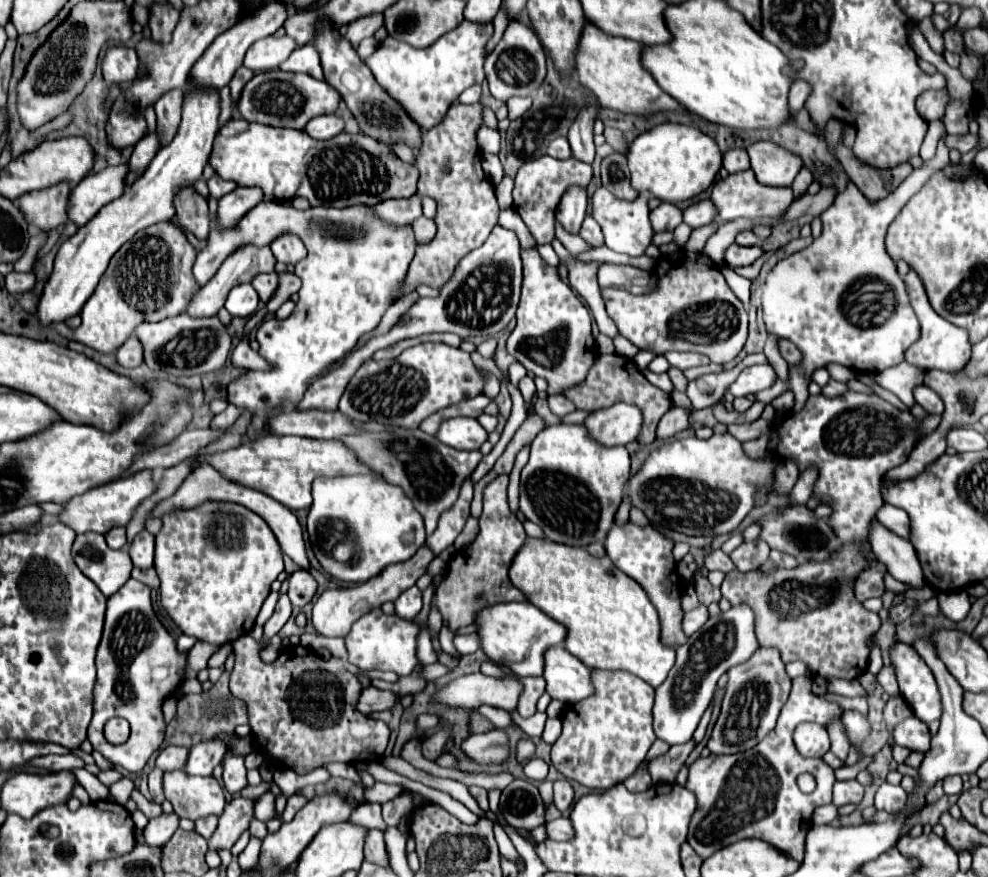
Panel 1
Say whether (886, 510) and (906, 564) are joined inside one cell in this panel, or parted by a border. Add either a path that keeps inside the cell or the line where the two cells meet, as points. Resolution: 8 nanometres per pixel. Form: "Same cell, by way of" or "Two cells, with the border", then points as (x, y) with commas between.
Two cells, with the border (877, 521), (881, 525), (883, 525), (885, 529), (888, 529), (888, 532), (893, 532), (896, 536), (902, 537), (904, 540), (910, 541)

